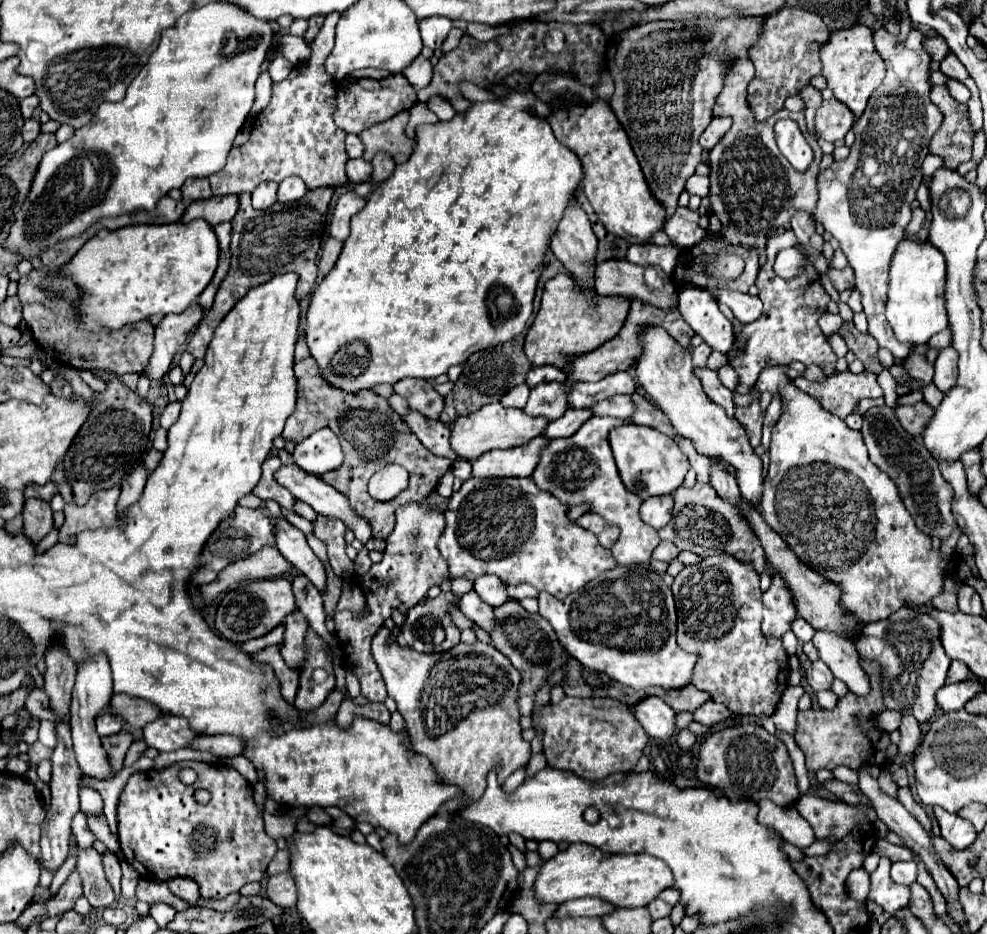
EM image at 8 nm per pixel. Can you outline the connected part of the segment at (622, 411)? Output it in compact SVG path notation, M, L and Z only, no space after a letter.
M612 396L592 406L592 412L596 412L596 416L612 416L612 418L630 418L634 410L636 404L632 396Z

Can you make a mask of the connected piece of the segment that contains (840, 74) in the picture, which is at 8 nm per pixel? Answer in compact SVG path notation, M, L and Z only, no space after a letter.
M858 24L848 30L832 32L828 44L824 44L824 48L820 50L820 62L822 62L822 76L826 78L828 88L858 118L864 112L868 98L882 84L884 74L886 74L884 62L880 60L876 48L874 48L872 30Z

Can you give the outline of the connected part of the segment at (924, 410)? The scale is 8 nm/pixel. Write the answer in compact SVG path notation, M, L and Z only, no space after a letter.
M918 402L912 406L896 406L896 416L902 428L916 438L924 434L928 420L934 416L934 410L926 402Z

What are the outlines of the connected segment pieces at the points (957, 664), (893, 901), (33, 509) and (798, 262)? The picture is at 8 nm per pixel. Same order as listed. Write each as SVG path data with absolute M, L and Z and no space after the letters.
M952 660L950 664L950 670L948 670L948 678L946 678L946 684L956 684L956 682L962 682L970 676L968 672L968 666L960 660Z
M882 856L879 865L872 872L872 892L870 900L880 904L888 914L894 914L900 908L906 908L910 902L910 888L896 884L890 878L890 866L892 863L889 858Z
M28 498L22 518L24 518L24 534L32 544L38 544L52 530L52 508L44 500Z
M802 246L798 248L784 248L780 250L776 264L774 264L774 272L782 278L792 278L796 274L800 274L804 270L804 264L810 262L808 254Z

